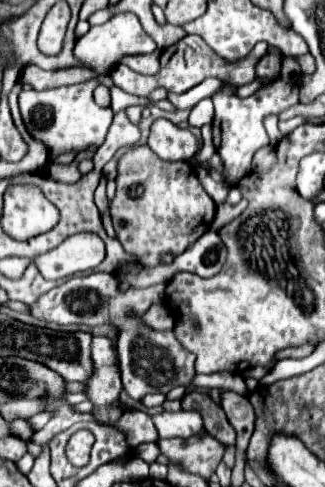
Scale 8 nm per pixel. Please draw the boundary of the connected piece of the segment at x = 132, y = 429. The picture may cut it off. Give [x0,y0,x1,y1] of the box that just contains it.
[110,410,158,448]

